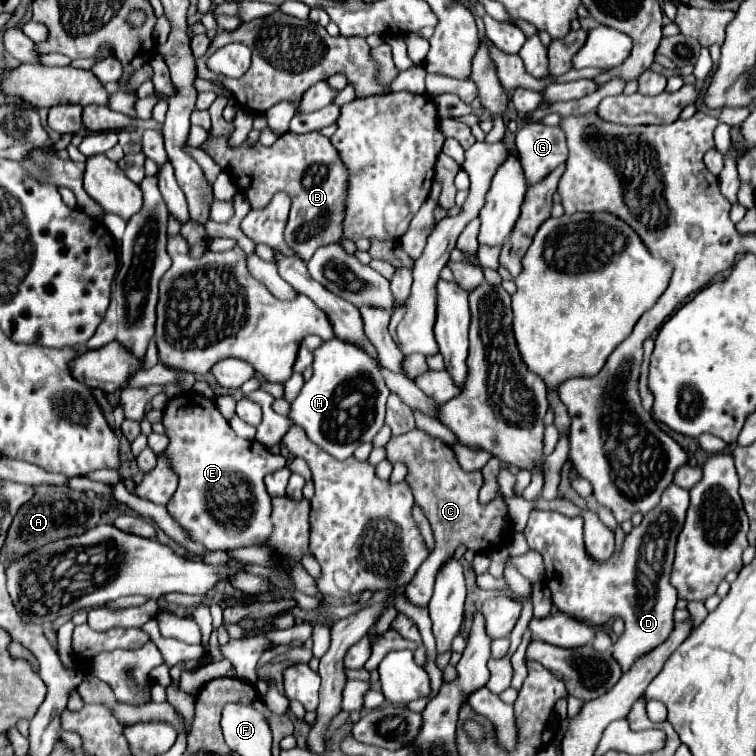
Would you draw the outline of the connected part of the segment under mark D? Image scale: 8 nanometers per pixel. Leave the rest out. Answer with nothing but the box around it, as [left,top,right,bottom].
[525,484,689,674]

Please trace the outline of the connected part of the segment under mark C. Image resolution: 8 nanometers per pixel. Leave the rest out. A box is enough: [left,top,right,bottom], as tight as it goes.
[385,428,509,606]

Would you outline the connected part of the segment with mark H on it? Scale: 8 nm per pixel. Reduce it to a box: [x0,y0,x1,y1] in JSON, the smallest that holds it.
[289,338,389,460]

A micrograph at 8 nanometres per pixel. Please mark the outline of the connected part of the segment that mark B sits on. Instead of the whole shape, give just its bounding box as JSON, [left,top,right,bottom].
[201,132,349,260]

